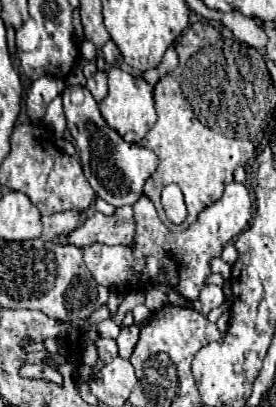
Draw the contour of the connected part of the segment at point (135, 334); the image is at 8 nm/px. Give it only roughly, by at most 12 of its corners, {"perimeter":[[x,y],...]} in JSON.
{"perimeter":[[121,325],[115,339],[119,357],[129,359],[139,339],[139,327]]}

